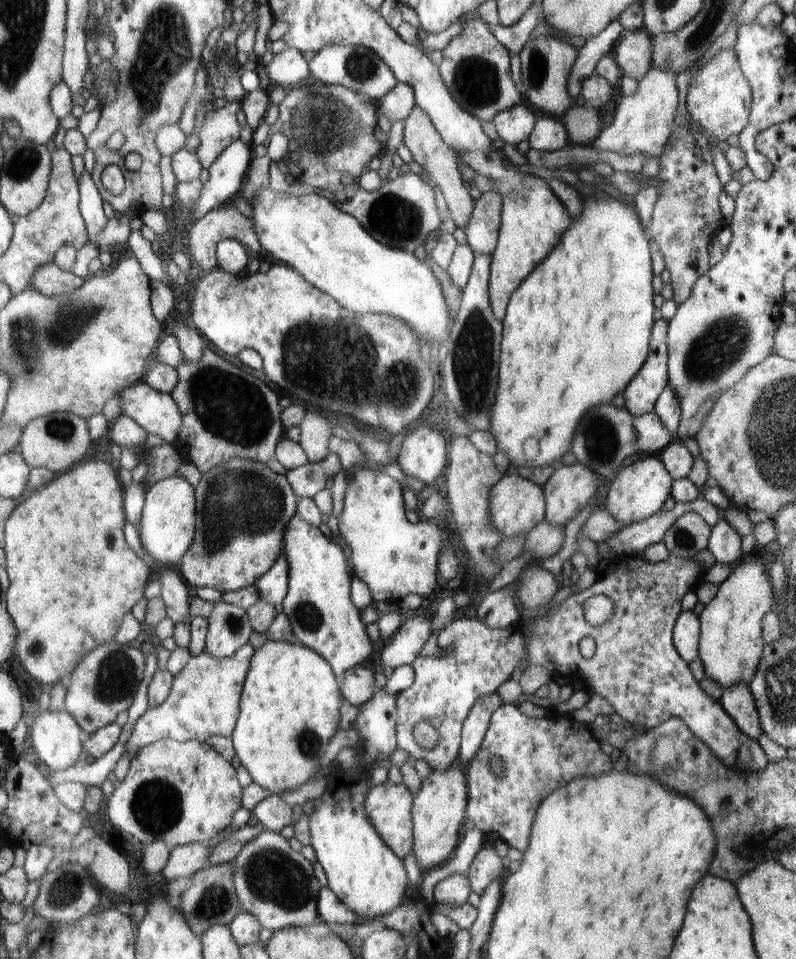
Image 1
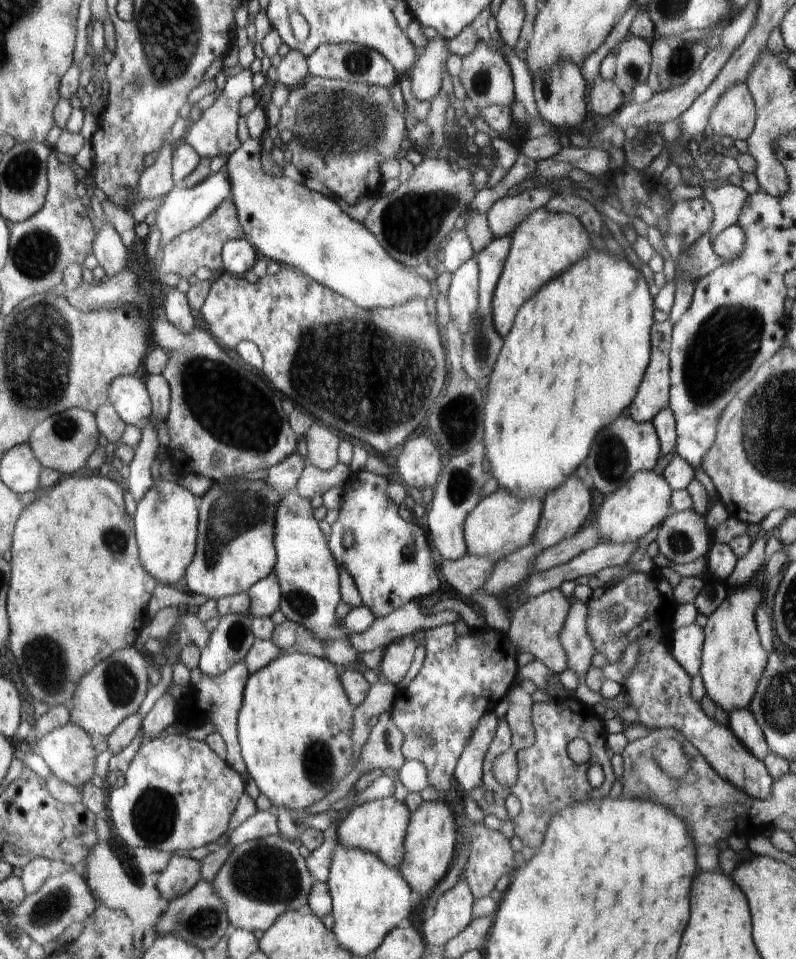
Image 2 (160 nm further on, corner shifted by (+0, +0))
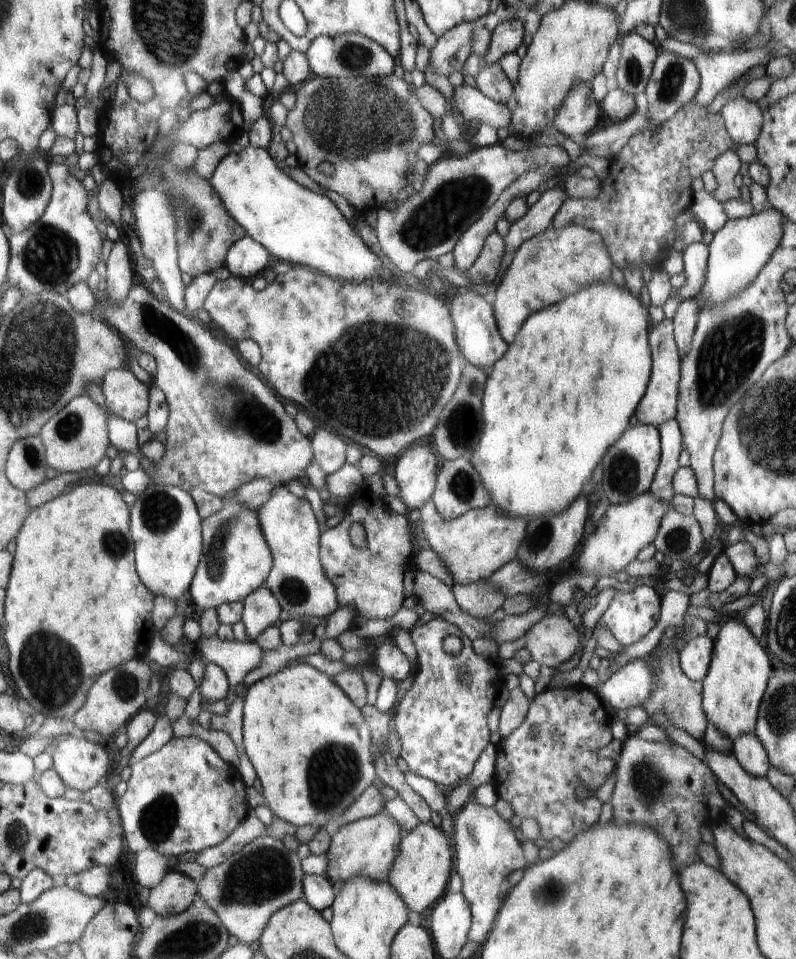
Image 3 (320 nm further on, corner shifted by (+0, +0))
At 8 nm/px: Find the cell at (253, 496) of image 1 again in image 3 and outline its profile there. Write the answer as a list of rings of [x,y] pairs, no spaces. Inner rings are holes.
[[[233,498],[203,522],[204,548],[200,566],[192,579],[194,602],[204,609],[240,603],[267,582],[274,566],[274,553],[263,535],[257,511],[236,503]]]

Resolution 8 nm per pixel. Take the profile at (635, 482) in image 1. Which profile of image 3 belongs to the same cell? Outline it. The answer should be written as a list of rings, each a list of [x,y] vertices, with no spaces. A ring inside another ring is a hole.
[[[651,492],[637,496],[626,504],[609,504],[595,532],[584,544],[578,558],[578,572],[582,575],[594,575],[599,579],[603,576],[616,577],[626,564],[630,564],[638,556],[640,550],[655,542],[662,526],[663,516],[670,508],[670,503],[666,505]]]

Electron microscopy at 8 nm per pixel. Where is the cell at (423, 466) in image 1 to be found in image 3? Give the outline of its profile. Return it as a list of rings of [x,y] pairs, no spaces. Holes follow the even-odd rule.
[[[413,445],[398,457],[394,476],[399,493],[397,496],[408,511],[419,510],[432,499],[436,480],[436,456],[426,446]]]

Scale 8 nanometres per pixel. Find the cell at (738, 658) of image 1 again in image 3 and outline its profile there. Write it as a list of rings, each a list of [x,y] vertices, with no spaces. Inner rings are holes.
[[[726,616],[713,641],[713,653],[708,674],[703,678],[702,706],[707,722],[730,742],[755,732],[760,701],[763,700],[768,679],[770,660],[766,650],[754,640],[751,629],[740,620]]]

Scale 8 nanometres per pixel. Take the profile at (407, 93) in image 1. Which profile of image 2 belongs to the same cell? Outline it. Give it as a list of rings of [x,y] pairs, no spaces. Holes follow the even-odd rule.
[[[437,36],[418,50],[419,60],[409,72],[416,100],[430,102],[440,92],[442,74],[447,71],[446,60],[453,54],[445,40]]]

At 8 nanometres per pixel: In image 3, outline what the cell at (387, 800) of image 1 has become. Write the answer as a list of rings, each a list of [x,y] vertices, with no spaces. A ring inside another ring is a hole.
[[[385,810],[368,818],[342,824],[331,837],[329,851],[326,854],[328,866],[325,876],[330,879],[334,888],[358,875],[372,881],[386,882],[401,847],[400,825]]]

